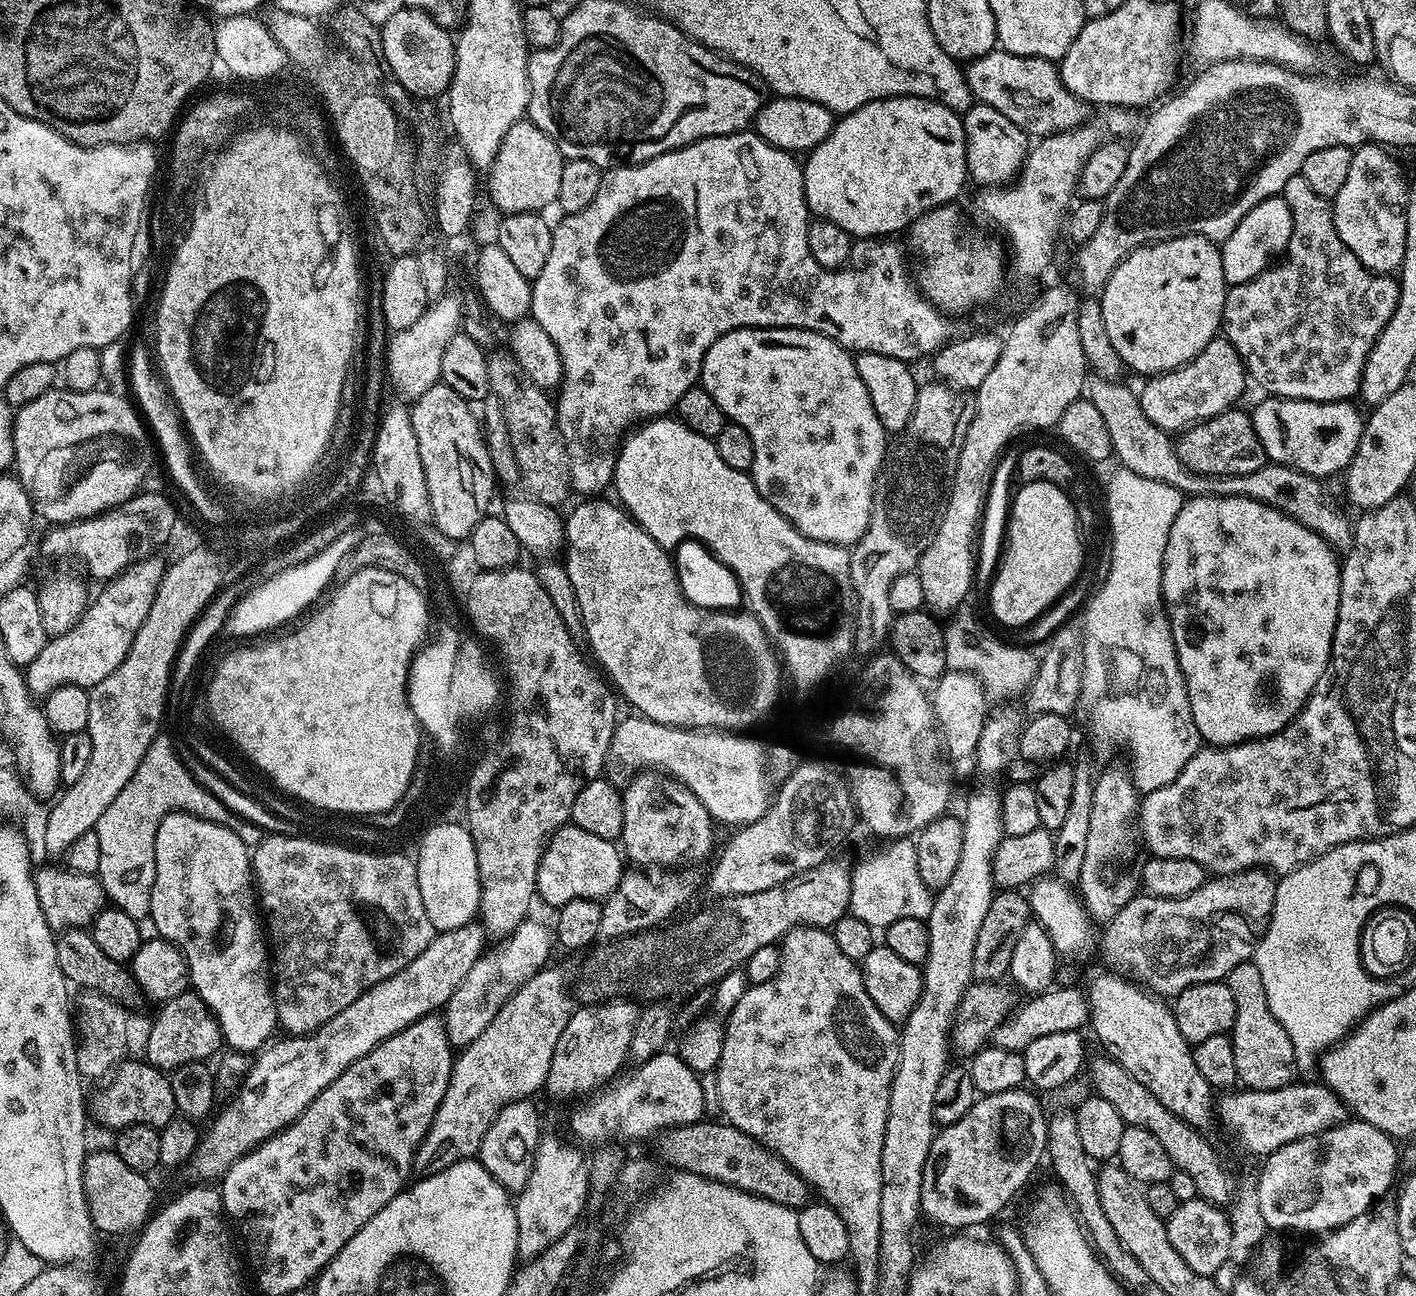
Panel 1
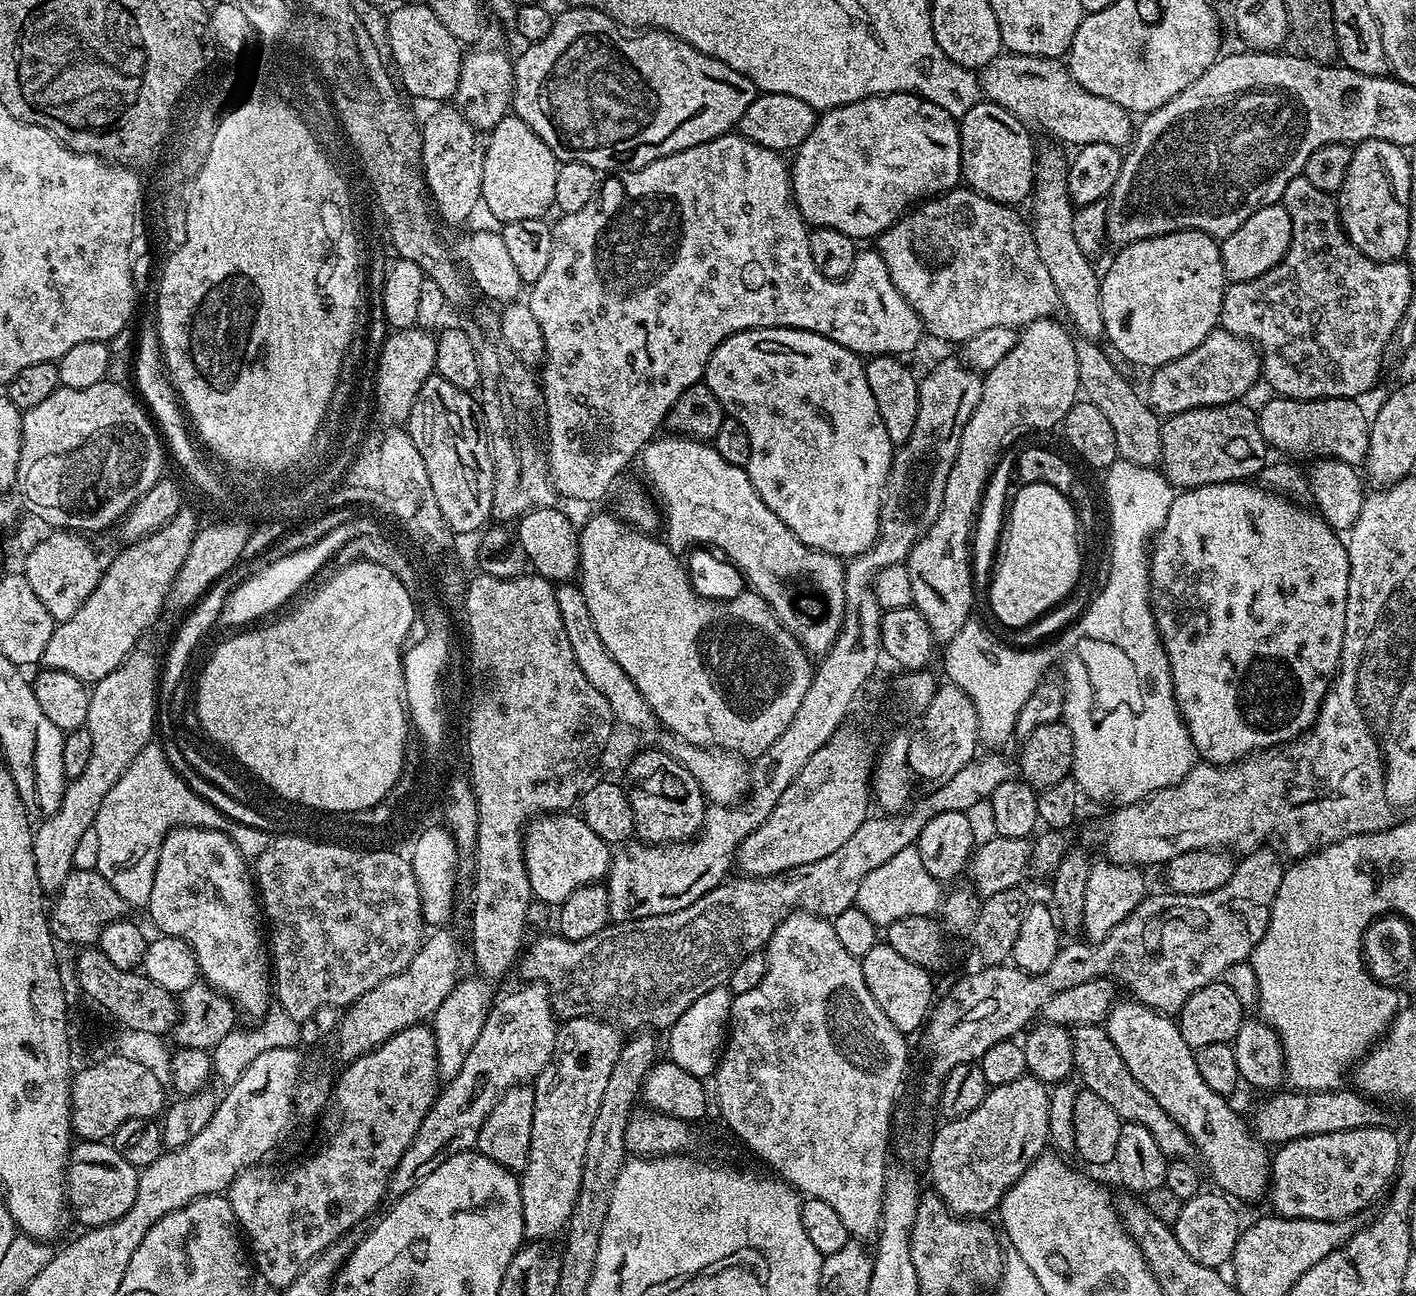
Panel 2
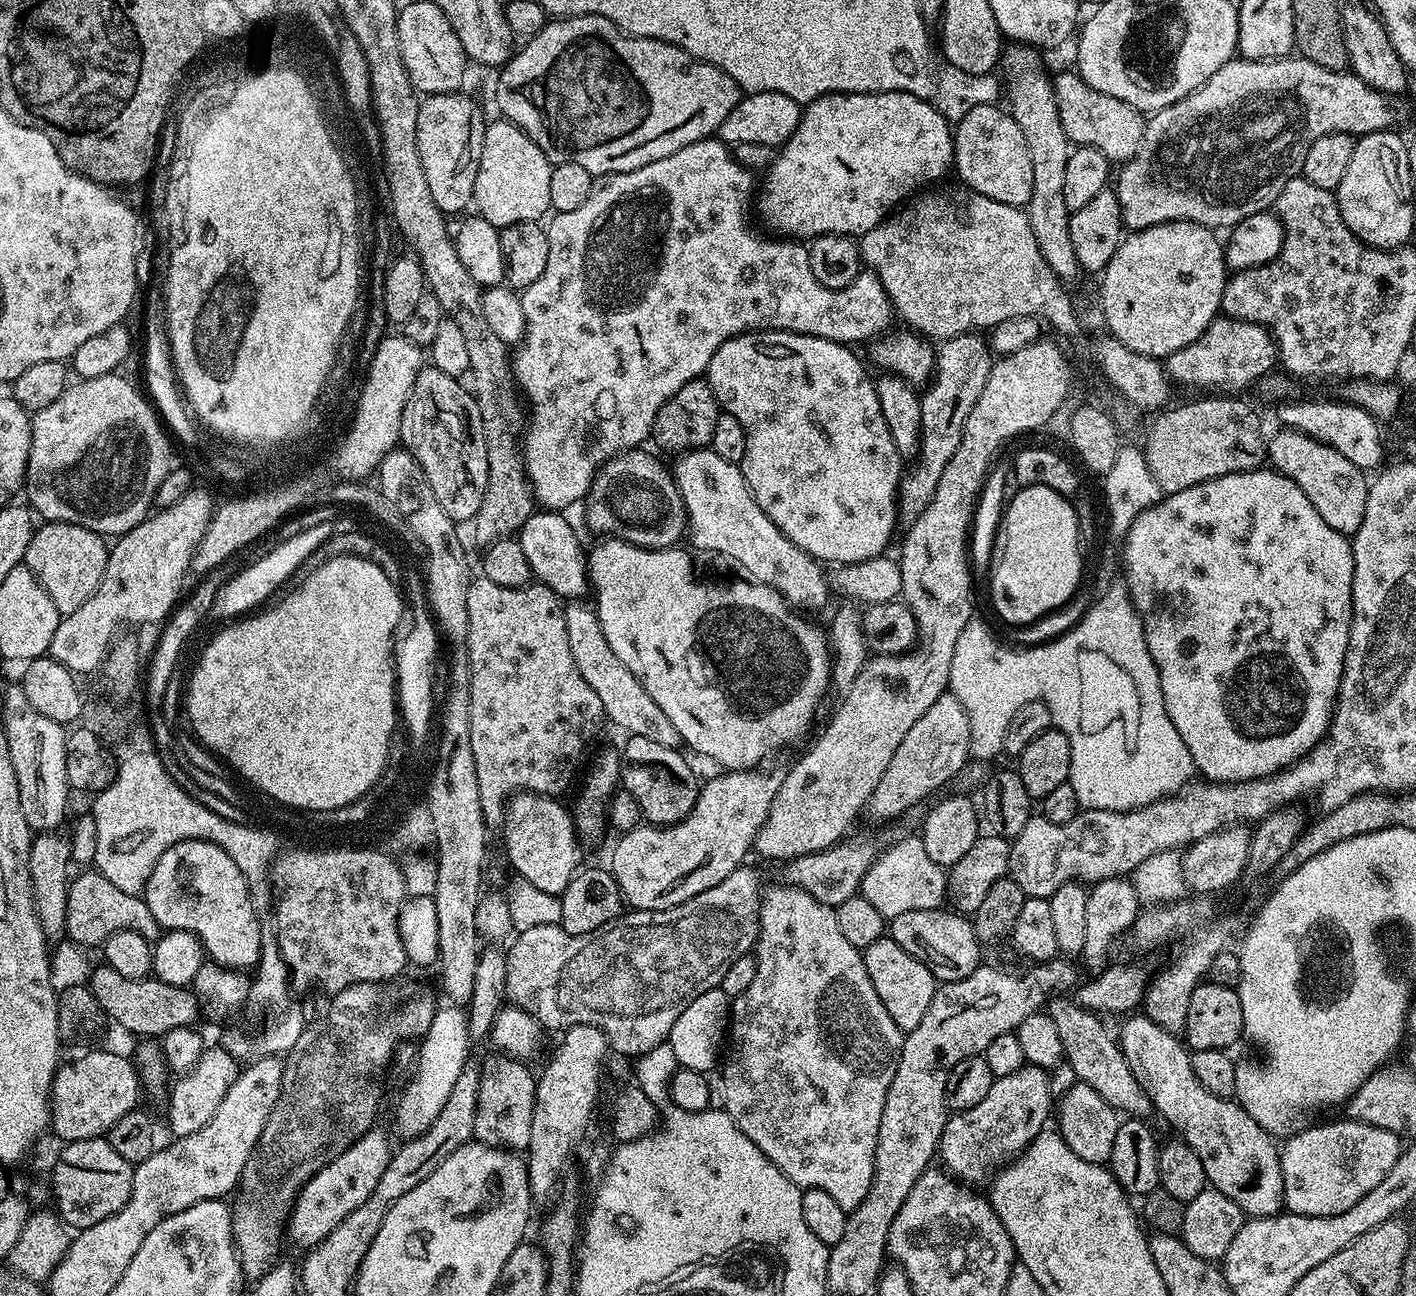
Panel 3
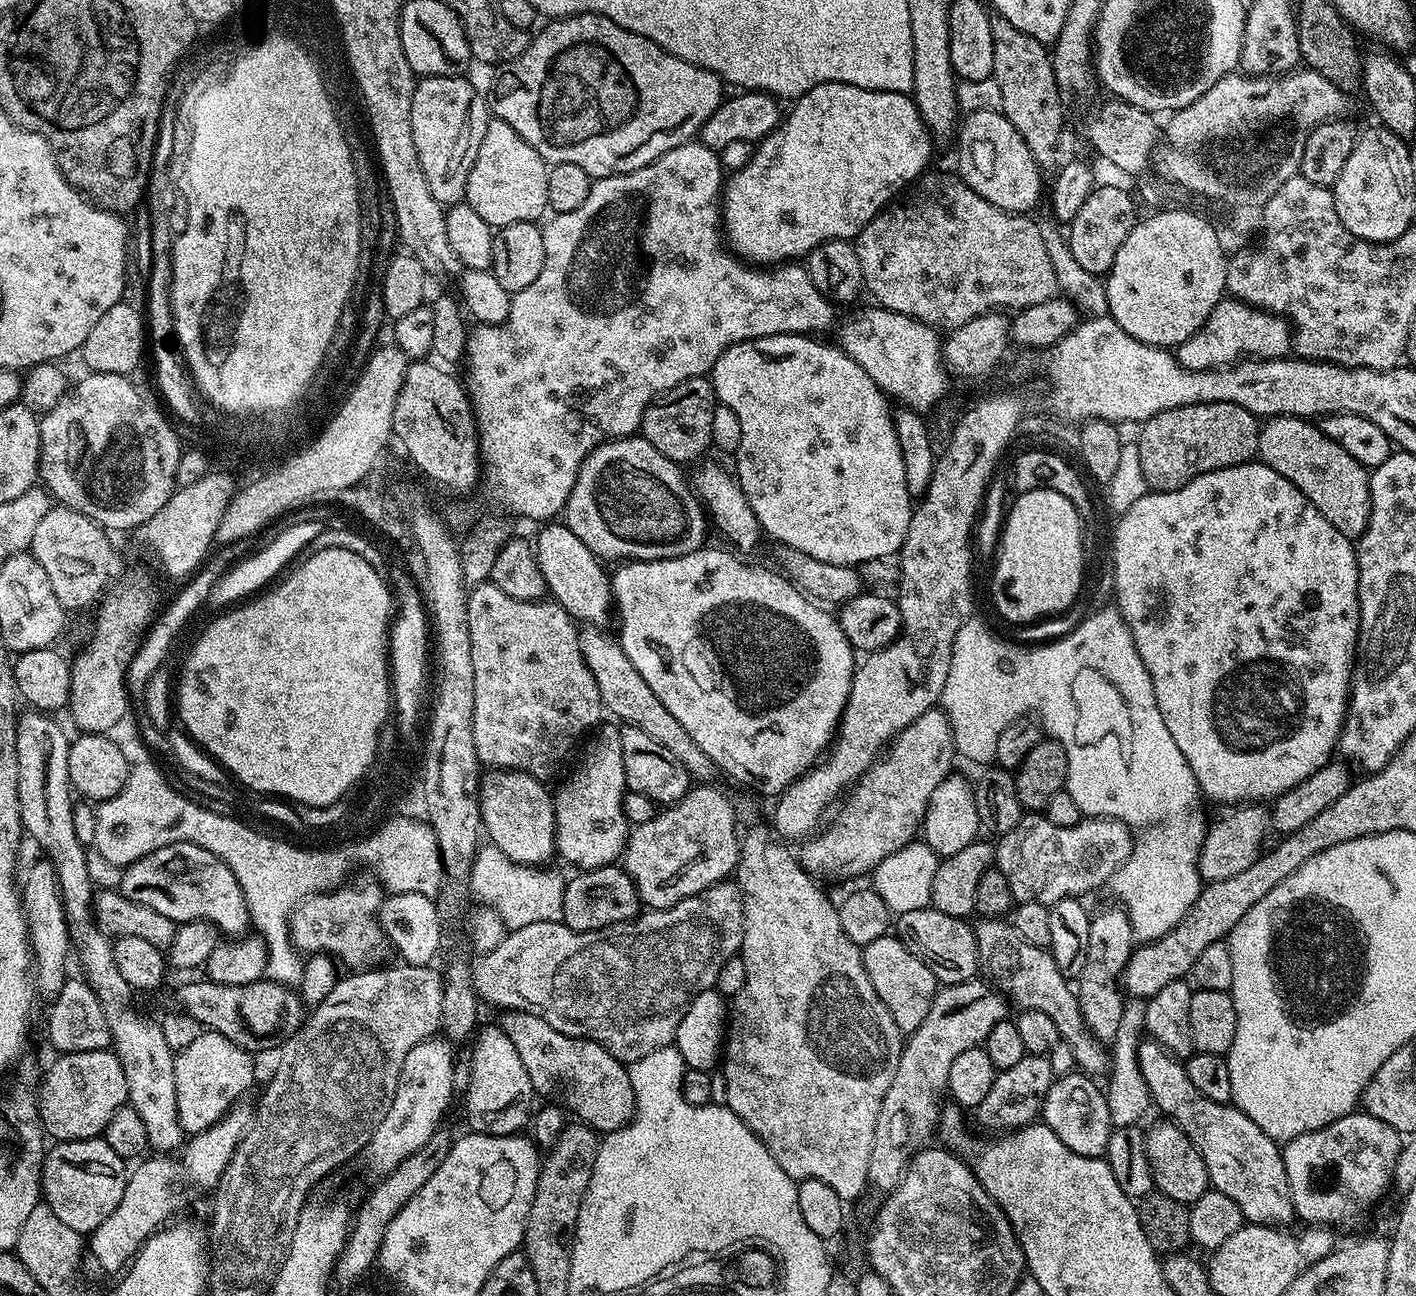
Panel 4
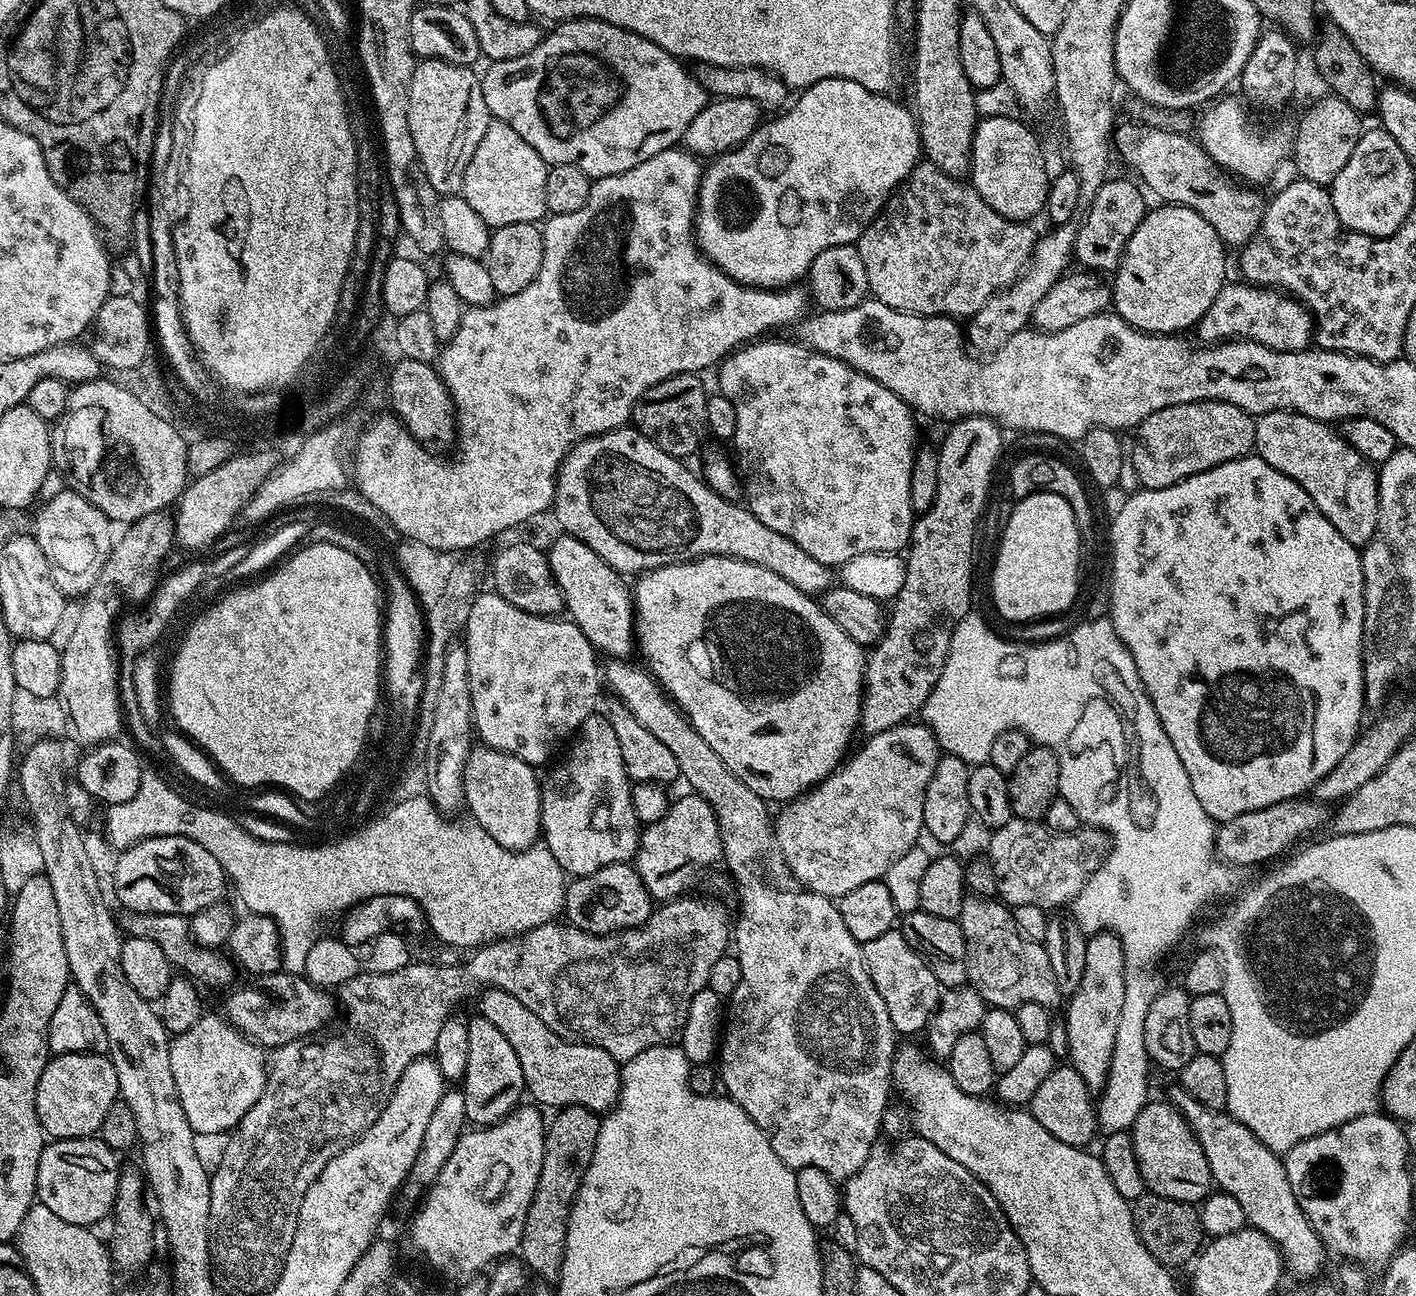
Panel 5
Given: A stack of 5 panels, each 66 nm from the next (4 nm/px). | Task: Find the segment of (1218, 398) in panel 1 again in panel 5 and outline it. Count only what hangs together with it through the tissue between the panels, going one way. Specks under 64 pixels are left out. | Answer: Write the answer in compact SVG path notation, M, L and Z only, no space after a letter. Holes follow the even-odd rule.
M1225 283L1222 290L1218 290L1218 298L1210 302L1210 310L1202 314L1194 329L1194 336L1201 345L1218 344L1226 340L1253 340L1266 346L1271 352L1303 352L1313 343L1314 321L1311 312L1300 301L1274 288L1261 288L1259 284Z

